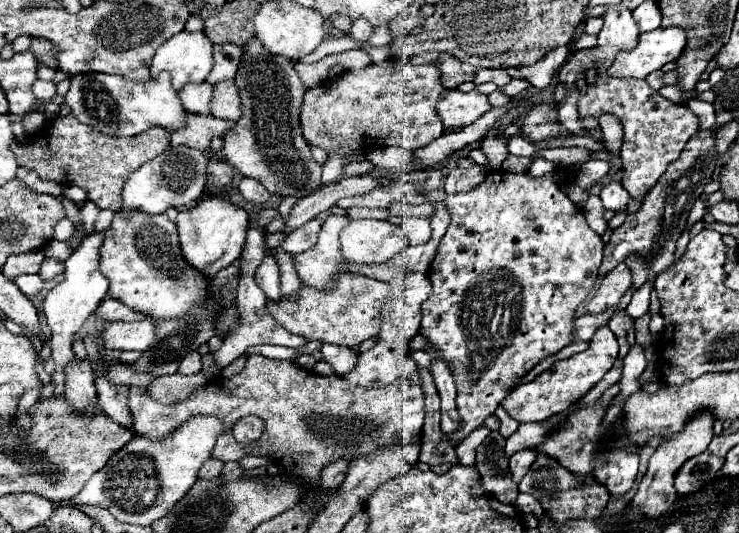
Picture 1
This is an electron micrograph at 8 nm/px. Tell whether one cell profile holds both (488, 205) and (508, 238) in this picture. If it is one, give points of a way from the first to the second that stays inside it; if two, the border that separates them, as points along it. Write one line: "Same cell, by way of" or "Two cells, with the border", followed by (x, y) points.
Same cell, by way of (499, 228)

